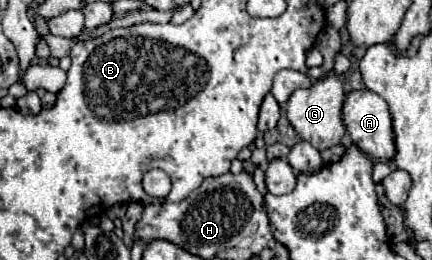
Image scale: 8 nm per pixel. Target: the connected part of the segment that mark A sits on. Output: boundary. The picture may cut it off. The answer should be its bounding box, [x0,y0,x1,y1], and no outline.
[343,89,395,161]

